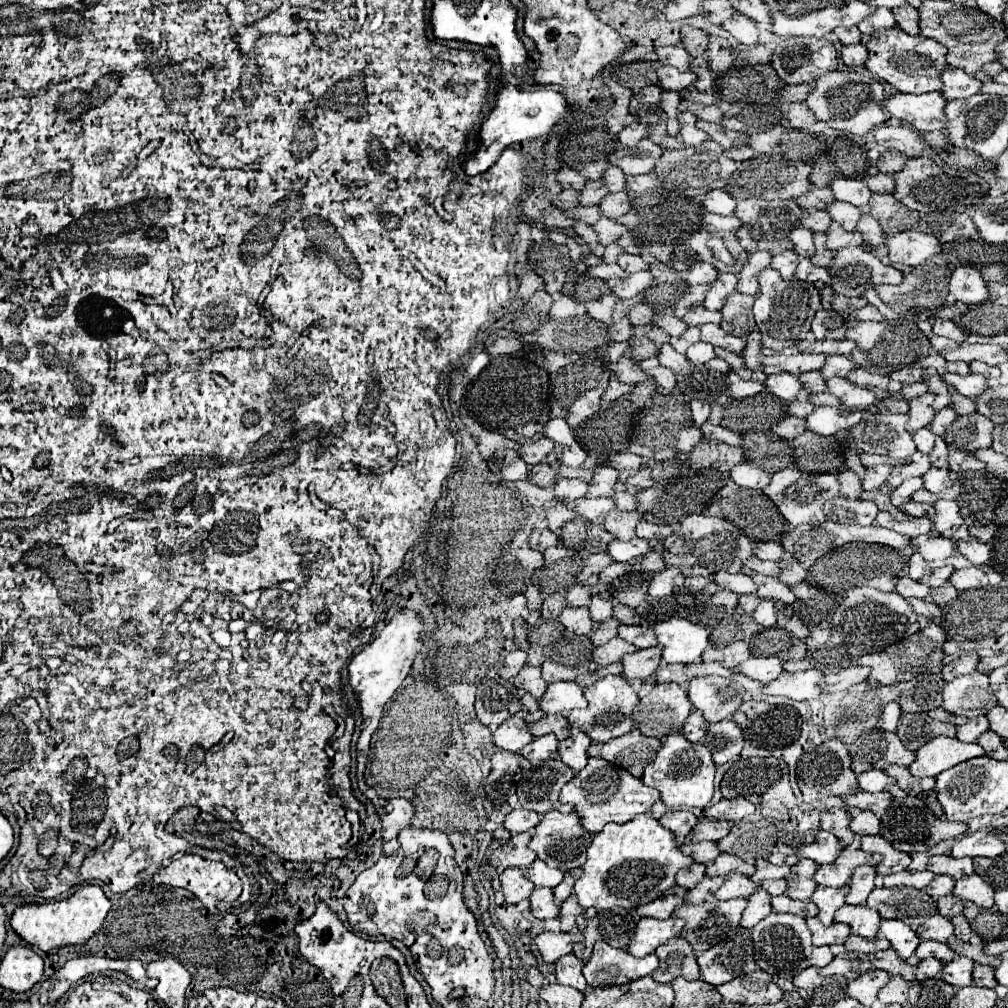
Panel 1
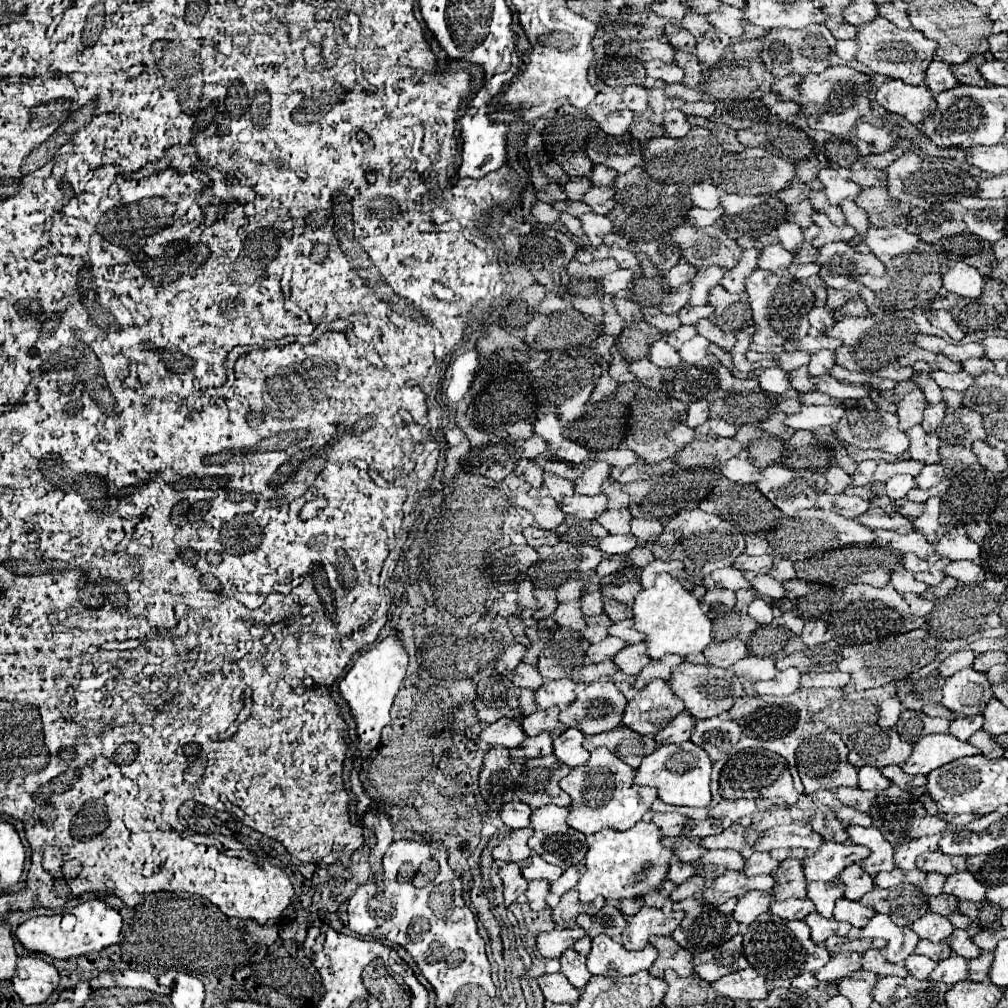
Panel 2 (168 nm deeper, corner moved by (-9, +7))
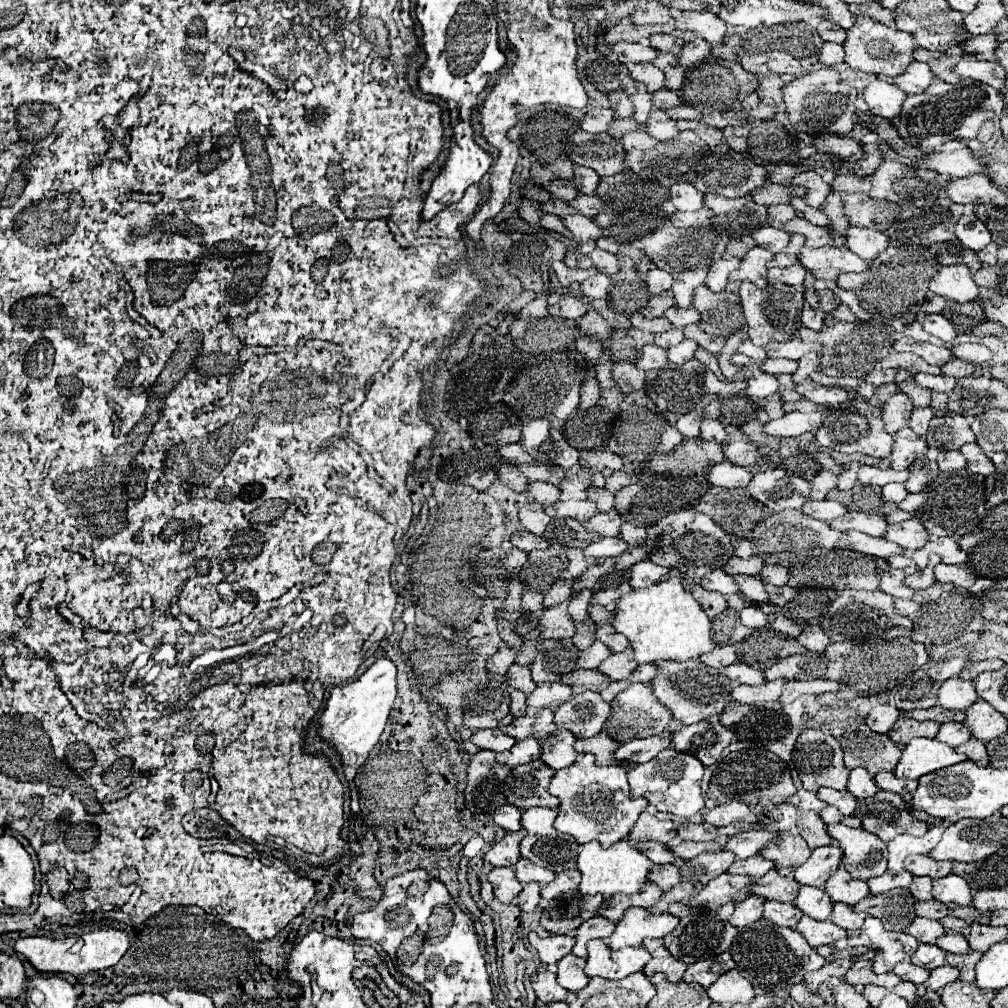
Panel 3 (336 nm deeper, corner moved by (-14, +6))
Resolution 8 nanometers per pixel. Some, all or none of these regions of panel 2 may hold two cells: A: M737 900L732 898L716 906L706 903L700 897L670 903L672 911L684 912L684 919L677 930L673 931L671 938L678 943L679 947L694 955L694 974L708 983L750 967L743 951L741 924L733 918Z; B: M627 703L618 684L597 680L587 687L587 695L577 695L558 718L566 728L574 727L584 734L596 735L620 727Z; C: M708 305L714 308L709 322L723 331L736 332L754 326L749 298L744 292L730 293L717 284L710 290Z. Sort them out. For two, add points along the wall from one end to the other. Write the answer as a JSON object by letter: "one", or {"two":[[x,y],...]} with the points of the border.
{"A":{"two":[[739,934],[737,933],[717,946],[712,946],[694,955]]},"B":"one","C":"one"}

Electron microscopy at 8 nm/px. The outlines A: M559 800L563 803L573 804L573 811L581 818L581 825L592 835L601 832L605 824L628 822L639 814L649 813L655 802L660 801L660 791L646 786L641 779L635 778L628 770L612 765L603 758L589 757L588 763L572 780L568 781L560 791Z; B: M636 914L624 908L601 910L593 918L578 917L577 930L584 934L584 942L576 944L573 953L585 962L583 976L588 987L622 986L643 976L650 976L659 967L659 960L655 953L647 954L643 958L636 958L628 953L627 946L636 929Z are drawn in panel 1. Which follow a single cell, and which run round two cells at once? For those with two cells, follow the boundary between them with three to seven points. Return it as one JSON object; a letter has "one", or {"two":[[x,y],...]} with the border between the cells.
{"A":"one","B":{"two":[[626,949],[614,947],[603,940],[599,940],[593,946],[591,955],[585,963]]}}

